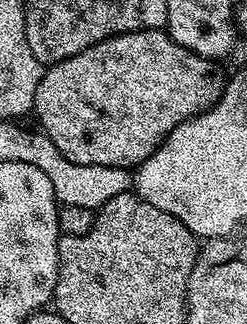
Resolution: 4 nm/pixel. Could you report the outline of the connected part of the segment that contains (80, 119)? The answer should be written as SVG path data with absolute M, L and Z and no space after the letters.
M149 28L146 32L125 32L122 36L109 36L100 40L98 44L92 44L87 50L75 54L66 60L60 60L58 64L48 65L41 73L41 81L35 90L35 102L32 115L37 116L40 131L59 148L67 160L83 166L115 166L116 168L136 169L143 161L154 152L165 139L175 131L182 122L191 116L203 114L208 108L213 108L219 102L227 83L226 77L221 77L221 72L214 61L203 58L183 46L179 46L169 37L168 31Z

